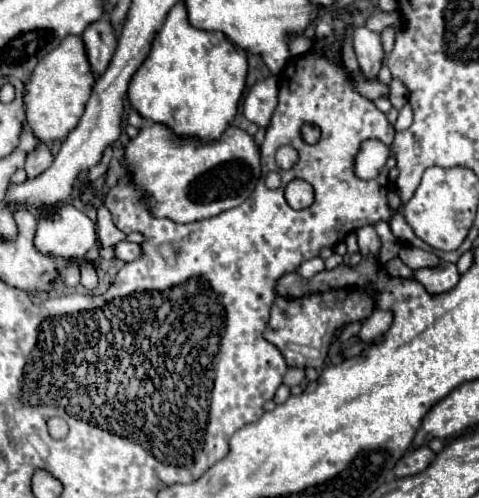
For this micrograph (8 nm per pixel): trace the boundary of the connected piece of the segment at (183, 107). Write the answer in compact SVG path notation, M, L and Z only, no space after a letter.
M179 1L157 33L147 59L133 75L127 97L145 121L165 125L181 139L195 137L215 141L237 115L245 79L247 53L219 31L199 31L191 27L185 7Z

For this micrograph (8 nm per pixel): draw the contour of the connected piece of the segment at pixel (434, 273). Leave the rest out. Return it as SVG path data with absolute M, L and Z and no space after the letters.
M445 263L439 267L425 267L425 269L417 269L413 273L413 277L425 285L425 289L431 295L437 293L445 293L449 289L453 289L459 281L459 271L455 267L455 263Z

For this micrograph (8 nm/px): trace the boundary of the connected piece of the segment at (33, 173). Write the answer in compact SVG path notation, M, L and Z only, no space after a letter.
M45 143L37 145L37 151L29 153L29 159L25 163L25 171L27 171L27 179L35 179L37 175L41 175L49 165L53 163L53 155L49 151L49 147Z

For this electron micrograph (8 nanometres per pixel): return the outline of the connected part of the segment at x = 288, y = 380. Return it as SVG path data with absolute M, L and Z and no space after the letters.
M293 367L293 369L287 369L287 373L285 373L285 377L283 377L283 383L285 383L287 387L293 387L293 385L301 385L303 379L305 379L305 371Z

